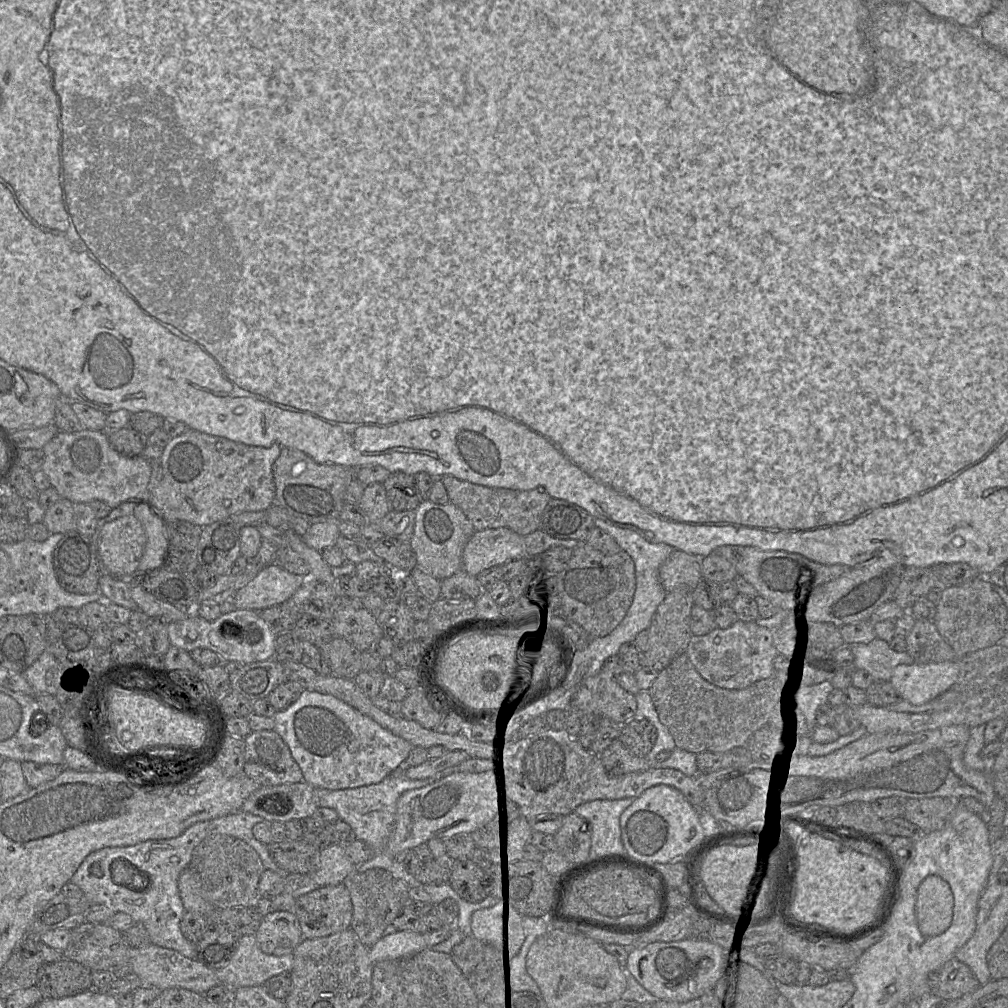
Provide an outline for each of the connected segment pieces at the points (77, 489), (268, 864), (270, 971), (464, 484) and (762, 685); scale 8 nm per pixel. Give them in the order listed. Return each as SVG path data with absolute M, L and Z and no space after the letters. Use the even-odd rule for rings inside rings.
M59 431L45 446L41 469L60 497L72 503L102 501L115 508L131 497L146 498L151 465L141 456L127 457L112 448L106 431Z
M239 811L197 822L176 838L149 840L126 847L103 848L90 853L83 860L70 882L82 890L87 903L103 904L114 912L126 913L134 922L143 924L150 943L175 950L187 958L196 959L194 945L180 930L185 908L179 895L178 877L188 868L192 852L202 840L208 836L224 834L245 841L259 854L266 870L272 870L285 878L290 873L275 864L269 854L268 845L258 841L253 835L253 826L263 821L265 820L257 815ZM131 874L139 875L136 888L130 879Z
M254 934L239 937L234 955L227 965L217 970L220 985L236 990L241 987L262 986L271 977L290 973L293 954L267 955L259 948Z
M451 475L439 479L442 480L447 490L449 502L458 506L465 513L475 530L504 527L521 536L526 536L540 529L542 515L553 498L543 487L534 490L514 490L475 484Z
M686 652L659 671L648 692L676 747L695 754L746 746L753 733L769 723L777 701L787 697L774 678L759 680L743 689L715 686L697 672Z

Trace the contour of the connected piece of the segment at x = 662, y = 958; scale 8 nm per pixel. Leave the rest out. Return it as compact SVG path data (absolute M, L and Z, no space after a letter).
M687 938L672 942L653 942L629 949L625 970L656 999L687 1002L711 993L720 977L724 950L706 938Z

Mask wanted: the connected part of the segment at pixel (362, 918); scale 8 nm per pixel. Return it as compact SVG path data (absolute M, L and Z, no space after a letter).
M382 868L366 871L355 869L344 879L343 884L350 893L353 905L350 929L357 934L366 947L371 947L383 936L384 930L392 924L401 909L409 903L410 886Z

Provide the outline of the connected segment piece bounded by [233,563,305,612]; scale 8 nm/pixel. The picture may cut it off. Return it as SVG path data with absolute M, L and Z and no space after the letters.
M276 563L263 567L233 597L236 609L260 612L288 601L302 586L305 578Z

